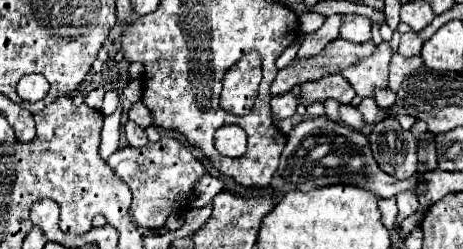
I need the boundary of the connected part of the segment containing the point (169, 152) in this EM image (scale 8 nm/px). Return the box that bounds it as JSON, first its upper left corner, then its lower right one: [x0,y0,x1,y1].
[107,136,205,230]

